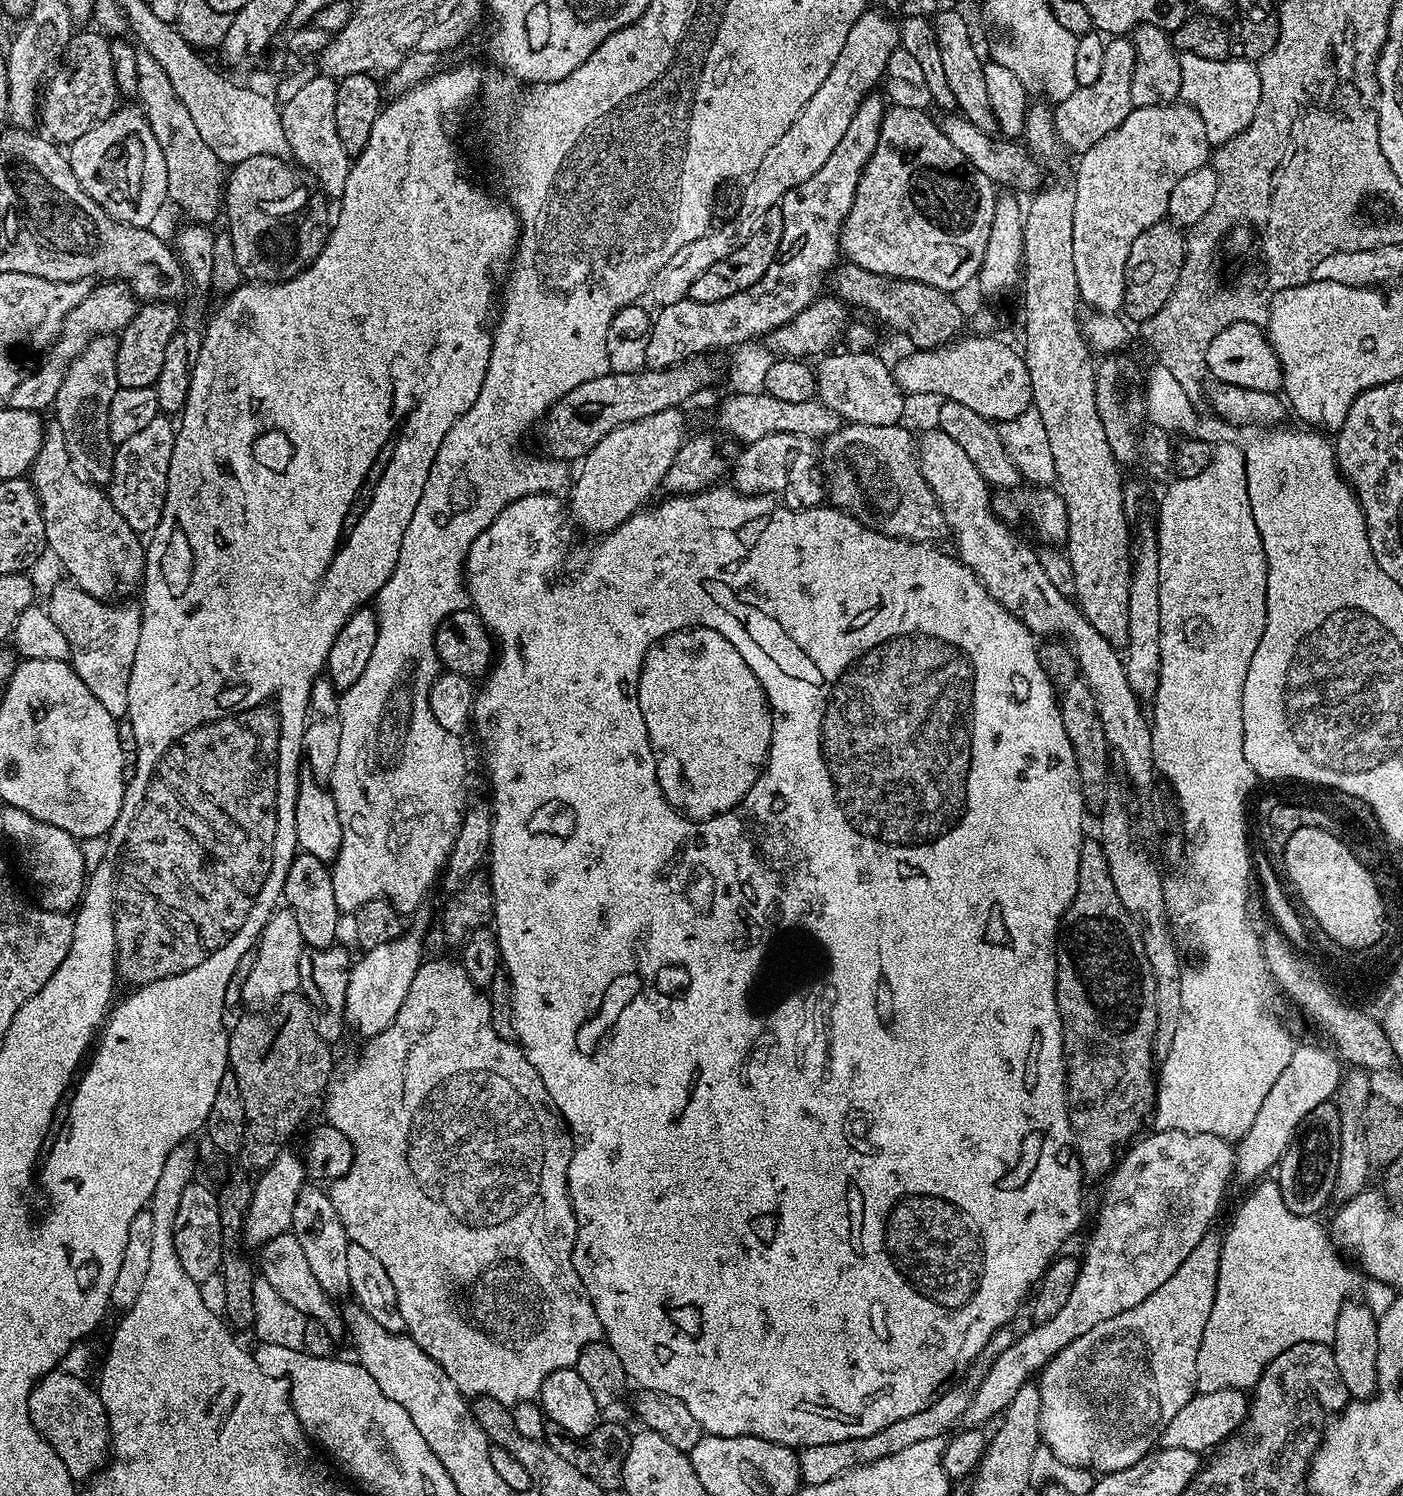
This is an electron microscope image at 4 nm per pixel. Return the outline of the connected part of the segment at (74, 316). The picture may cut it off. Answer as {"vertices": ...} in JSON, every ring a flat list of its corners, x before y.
{"vertices":[[100,282,100,284,89,291,86,298,82,298,82,302,78,302,78,306,74,306,74,310,70,310,70,314,64,319,64,327,61,328,57,341,52,345,50,351,43,357,44,361,40,364,37,372,29,371,22,382,18,382,18,386,14,386,14,394,10,394,7,407,26,410,27,412,39,411,40,408,51,409,55,402,55,395,58,394,59,384,63,381,63,376,68,369,68,365,80,352,87,346,88,341,97,334,120,334,125,326,134,318,138,301,132,294,131,288,123,282]]}

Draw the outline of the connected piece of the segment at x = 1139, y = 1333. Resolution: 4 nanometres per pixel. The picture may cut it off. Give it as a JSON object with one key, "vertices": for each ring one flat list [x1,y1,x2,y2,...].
{"vertices":[[1209,1234,1190,1250,1186,1262,1138,1306,1098,1322,1082,1338,1058,1350,1038,1373,1041,1394,1040,1438,1052,1451,1053,1461,1087,1468,1096,1474,1126,1470,1153,1451,1152,1444,1164,1435,1170,1418,1197,1395,1196,1371,1203,1330,1216,1297,1216,1275,1220,1265,1221,1237]]}

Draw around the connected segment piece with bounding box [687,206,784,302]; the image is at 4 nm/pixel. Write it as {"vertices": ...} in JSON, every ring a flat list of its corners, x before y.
{"vertices":[[778,206,772,207,763,214,760,222,760,229,756,233,753,231,732,253,726,255,726,258,698,274,698,278,690,286,687,299,694,302,722,302,722,298,734,298,734,294,750,290,750,286,754,286,754,282,758,282,758,278,762,278,762,274,770,270,770,262,774,262,784,233,782,210]]}

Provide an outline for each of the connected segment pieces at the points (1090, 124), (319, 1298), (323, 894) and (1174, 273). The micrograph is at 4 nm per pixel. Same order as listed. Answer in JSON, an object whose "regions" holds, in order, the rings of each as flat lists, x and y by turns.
{"regions":[[[1112,38,1105,43,1106,58,1102,62,1102,74,1098,82,1090,86,1078,86,1065,100,1055,105,1052,117,1056,127,1056,137,1065,149,1073,148,1076,154,1083,154,1087,148,1094,146,1106,134,1113,132,1132,112,1130,102,1130,82,1132,67,1136,65,1136,51,1131,39]],[[291,1231,284,1232,266,1242,259,1252,258,1272,262,1279,270,1282,270,1286,274,1286,274,1290,282,1293,307,1319,321,1320,335,1340,343,1341,346,1336,346,1325,341,1309,336,1309,337,1301,328,1296,326,1290,322,1290,322,1286,318,1286,318,1278,314,1278,314,1270,310,1270,310,1262,306,1262,306,1253,302,1246,298,1246,298,1238,293,1236]],[[300,850,290,862,288,873,284,879,284,890,282,900,286,903,287,911,294,914,294,918,298,920,298,930,302,930,302,938,305,945,310,948,331,948,337,943,336,931,340,928,340,919,342,913,338,902,334,902,334,882,332,881,331,867,325,861,314,858,314,854]],[[1168,222,1150,226,1145,232,1138,234,1138,238,1134,238,1124,271,1122,312,1129,321,1143,322,1158,314,1158,310,1162,310,1162,306,1176,289,1176,283,1180,281,1185,239,1185,233]]]}

